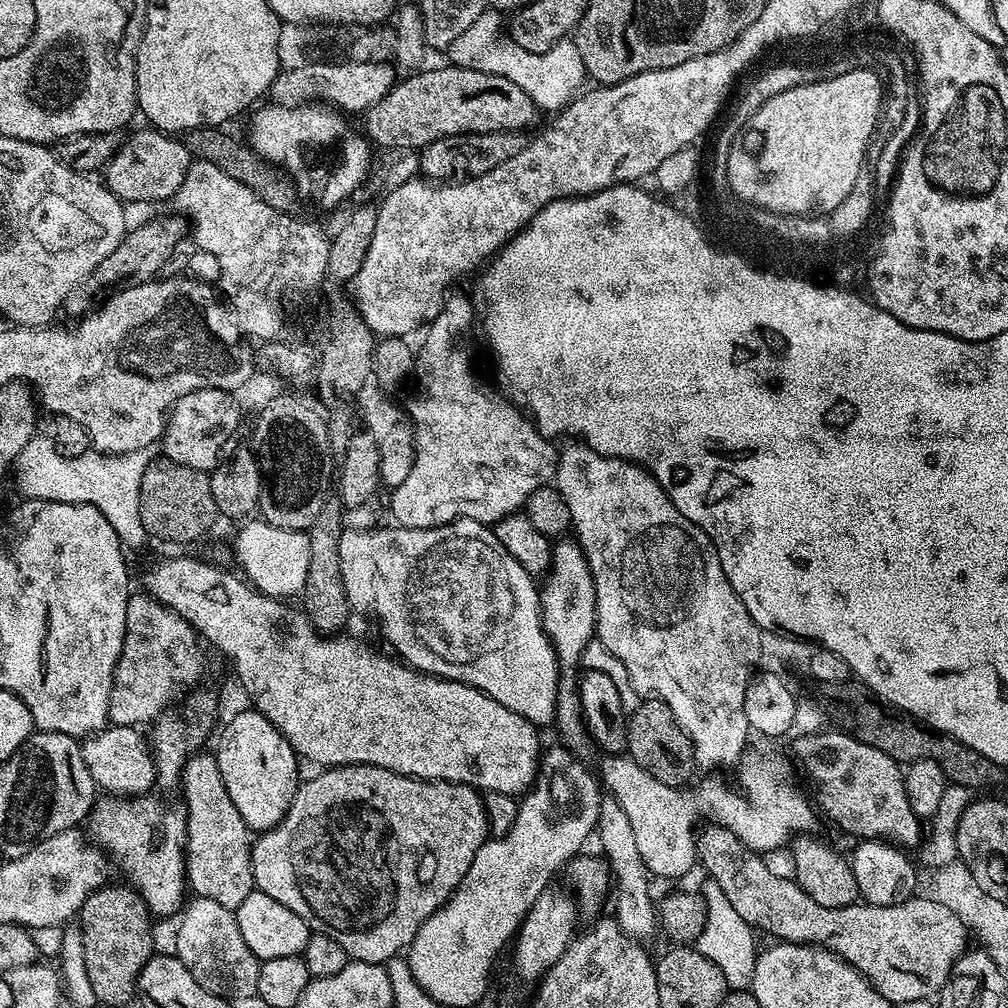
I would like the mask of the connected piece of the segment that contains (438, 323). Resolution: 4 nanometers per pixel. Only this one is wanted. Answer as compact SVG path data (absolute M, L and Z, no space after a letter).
M449 295L444 301L442 310L438 318L434 318L432 323L427 325L423 333L424 341L414 356L414 380L420 383L420 393L406 405L407 415L414 425L414 435L416 438L416 453L414 454L414 466L410 466L410 475L402 486L391 489L392 496L392 516L397 525L401 528L434 528L437 524L450 524L453 520L473 520L485 526L495 526L499 520L507 516L515 516L525 507L527 500L540 487L547 485L556 475L556 461L558 459L558 448L549 437L538 431L535 424L521 409L509 402L499 391L487 392L482 381L476 377L476 372L472 369L472 360L456 345L456 339L463 334L472 324L472 304L464 296Z

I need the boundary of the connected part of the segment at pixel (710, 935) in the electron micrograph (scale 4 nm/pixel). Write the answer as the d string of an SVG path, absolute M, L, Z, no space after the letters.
M711 878L704 880L700 886L700 893L707 904L707 916L702 934L694 942L694 947L718 966L731 991L749 991L752 986L754 966L757 964L758 955L758 947L756 948L754 940L755 931L746 923L744 918L735 913L734 906L727 901L722 888Z

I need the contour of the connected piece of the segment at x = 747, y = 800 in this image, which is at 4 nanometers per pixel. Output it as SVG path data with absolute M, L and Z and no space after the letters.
M751 752L738 765L744 796L724 780L704 780L697 788L671 788L646 774L646 770L627 754L603 757L599 779L607 795L614 797L618 806L626 810L626 818L630 818L630 826L634 829L638 854L642 854L642 862L653 877L684 876L692 867L697 867L696 838L700 816L708 816L704 818L728 828L747 848L761 854L769 854L784 843L785 847L797 834L813 831L818 812L813 801L809 797L807 800L803 790L792 781L793 765L772 752Z

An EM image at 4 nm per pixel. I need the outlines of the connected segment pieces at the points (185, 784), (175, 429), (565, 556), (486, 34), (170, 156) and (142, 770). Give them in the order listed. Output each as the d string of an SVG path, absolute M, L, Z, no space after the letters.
M201 750L189 755L180 774L179 787L184 788L182 803L188 816L184 858L187 887L191 891L193 888L196 896L210 898L210 902L218 902L218 906L235 910L256 888L252 869L253 833L230 799L222 782L222 770L218 770L218 762L211 751Z
M203 388L178 398L166 416L163 455L182 466L211 473L222 459L220 451L227 446L228 439L240 424L240 408L232 396L235 395L223 388Z
M560 538L552 544L552 567L543 580L538 593L544 632L552 641L561 669L568 670L583 658L584 651L586 656L588 643L593 643L596 635L596 587L588 559L575 539Z
M496 10L483 12L470 26L470 30L466 30L466 34L456 39L455 51L468 52L467 67L482 70L486 74L510 78L514 86L522 86L522 90L530 94L537 108L545 113L556 114L567 108L573 97L585 87L583 84L584 80L586 81L582 54L578 54L575 39L559 40L545 52L522 50L522 46L518 46L506 35L502 20L500 24L500 16L501 13Z
M144 126L141 132L129 135L114 158L110 158L108 167L103 169L102 180L120 201L129 205L171 201L178 186L182 186L182 178L186 178L186 170L190 170L193 159L193 153L188 151L183 139L151 126Z
M109 726L87 737L81 743L82 762L86 762L86 770L90 770L90 778L94 778L97 789L115 794L120 798L135 798L153 791L157 783L156 761L152 758L152 750L139 727Z

